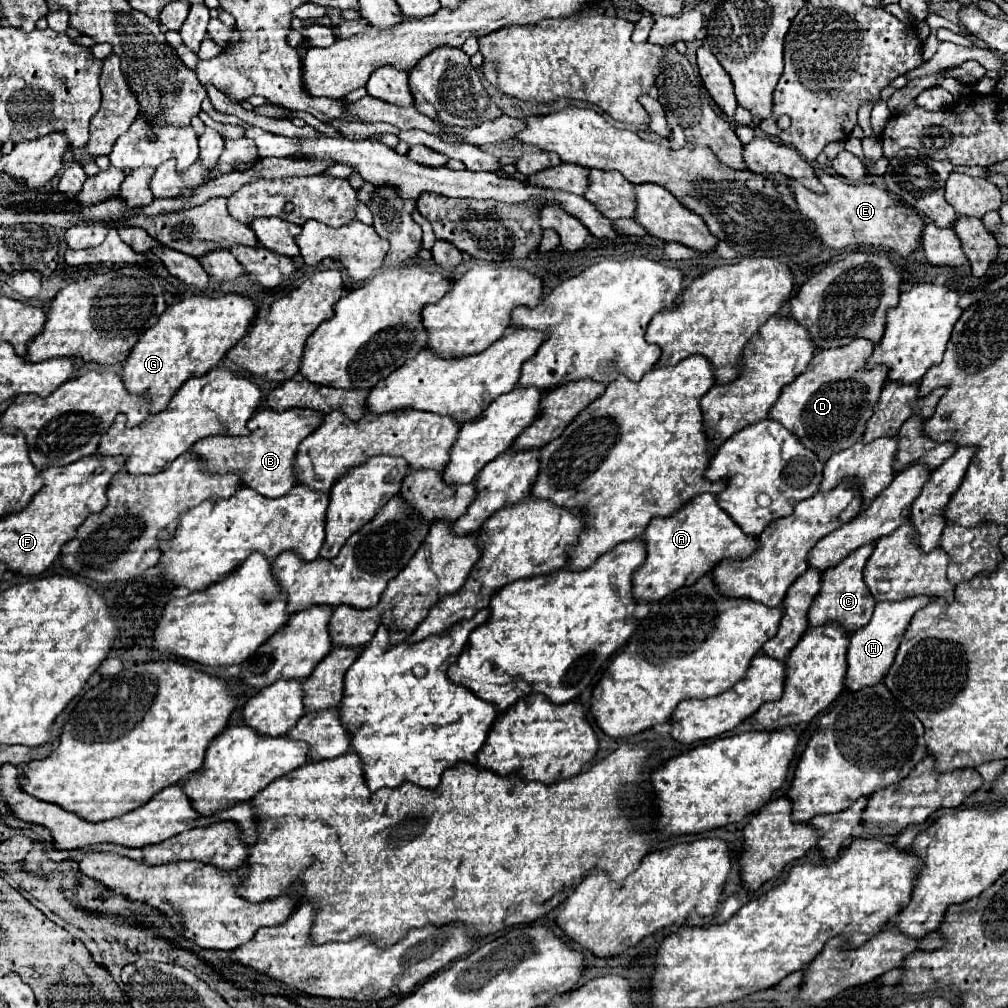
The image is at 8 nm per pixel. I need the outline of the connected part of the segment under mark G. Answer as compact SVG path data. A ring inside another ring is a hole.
M193 294L177 304L167 306L157 324L151 326L127 356L121 378L131 394L149 394L151 412L167 408L177 390L193 376L207 374L221 362L229 348L233 348L251 328L257 314L255 302L245 294L203 296Z

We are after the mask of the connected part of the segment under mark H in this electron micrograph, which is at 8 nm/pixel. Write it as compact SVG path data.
M909 596L909 598L903 598L899 602L879 602L875 606L875 612L869 620L867 626L855 630L851 634L851 644L849 644L849 652L847 652L847 664L849 664L849 670L847 670L847 688L849 690L859 690L859 688L865 688L865 686L871 686L875 682L881 682L887 674L887 670L891 668L891 662L895 660L895 650L899 648L899 642L913 618L913 614L927 606L931 602L931 596Z

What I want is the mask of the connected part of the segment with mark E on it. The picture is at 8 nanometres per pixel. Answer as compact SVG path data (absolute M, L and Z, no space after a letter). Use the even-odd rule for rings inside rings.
M817 170L815 174L825 186L823 194L811 192L801 182L791 178L787 178L787 184L795 194L801 214L815 222L815 232L825 246L839 250L855 244L875 244L887 246L889 250L895 250L901 256L911 254L919 246L919 236L923 232L925 222L917 210L895 202L885 190L873 184L851 184L837 174L827 174L823 170Z

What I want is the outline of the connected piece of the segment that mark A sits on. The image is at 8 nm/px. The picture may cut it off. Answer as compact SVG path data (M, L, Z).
M709 492L695 496L695 500L667 518L653 518L643 538L647 542L647 560L643 568L635 572L635 598L649 602L661 600L673 590L697 582L723 558L747 558L759 546L757 538L745 534L719 506L717 496Z

